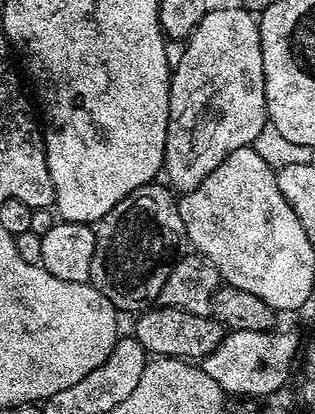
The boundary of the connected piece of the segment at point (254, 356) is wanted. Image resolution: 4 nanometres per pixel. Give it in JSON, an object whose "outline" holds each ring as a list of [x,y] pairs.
{"outline":[[[274,328],[247,332],[246,330],[229,330],[225,338],[206,358],[200,359],[199,365],[215,384],[227,396],[257,396],[253,394],[273,394],[289,378],[289,369],[293,361],[299,358],[297,338],[289,330]]]}

